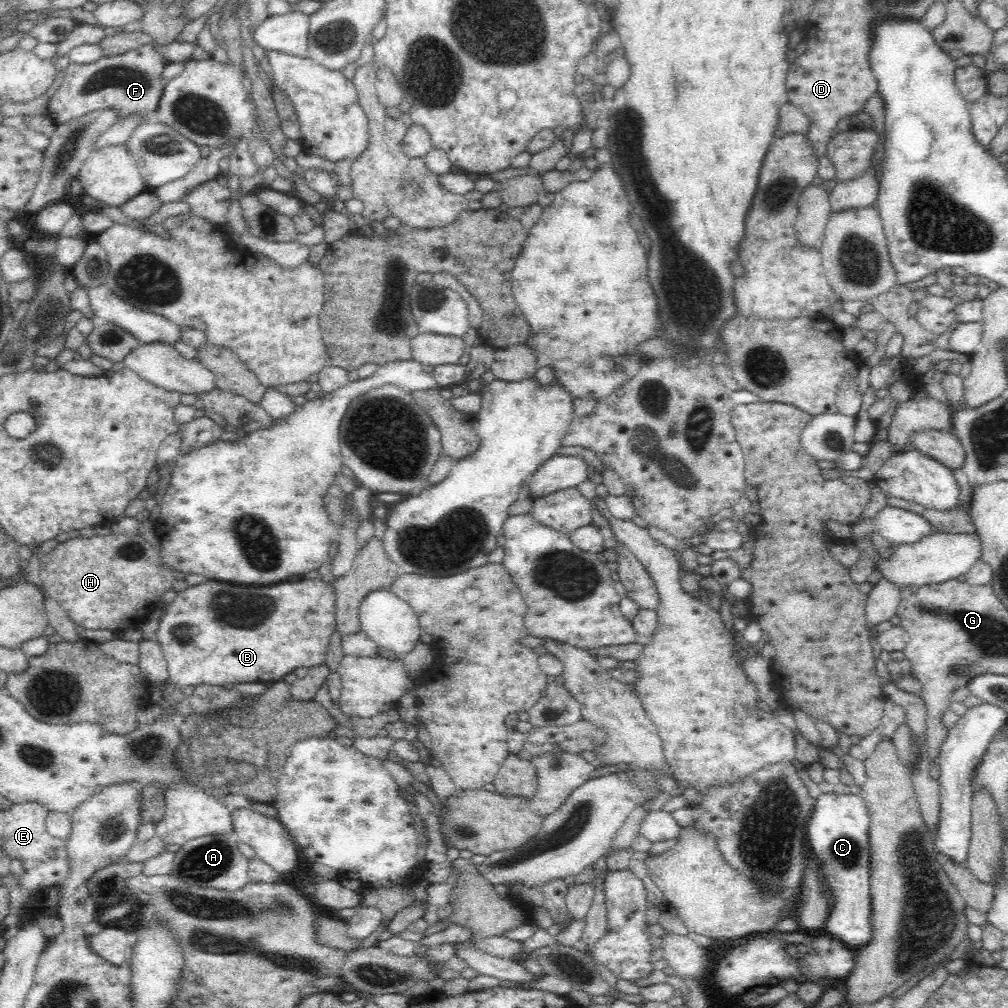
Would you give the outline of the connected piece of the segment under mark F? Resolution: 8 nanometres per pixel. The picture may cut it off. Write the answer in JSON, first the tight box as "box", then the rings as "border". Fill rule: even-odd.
{"box":[47,43,169,125],"border":[[[152,43],[143,44],[118,56],[103,56],[90,64],[71,62],[66,68],[62,85],[47,106],[47,114],[58,125],[102,108],[113,108],[122,117],[138,112],[143,114],[144,120],[150,119],[168,82],[162,80],[161,76],[169,62],[152,47]]]}

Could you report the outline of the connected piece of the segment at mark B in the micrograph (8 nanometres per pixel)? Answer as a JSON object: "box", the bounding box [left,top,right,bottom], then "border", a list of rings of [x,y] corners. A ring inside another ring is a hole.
{"box":[157,578,337,686],"border":[[[321,578],[314,580],[302,580],[300,582],[280,582],[274,586],[236,586],[236,583],[224,584],[222,581],[210,580],[198,584],[190,585],[185,589],[178,591],[176,598],[172,599],[166,606],[165,613],[159,620],[159,629],[157,630],[157,641],[161,644],[164,658],[167,662],[167,669],[169,670],[169,680],[178,684],[178,686],[198,686],[201,684],[220,685],[224,684],[234,685],[239,682],[261,682],[270,683],[273,681],[280,681],[283,676],[290,674],[292,670],[300,668],[310,668],[310,666],[318,666],[326,660],[326,648],[328,648],[328,640],[330,635],[334,632],[334,627],[337,626],[335,621],[336,595],[334,595],[335,587],[326,584]]]}

